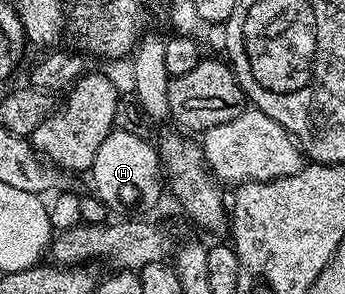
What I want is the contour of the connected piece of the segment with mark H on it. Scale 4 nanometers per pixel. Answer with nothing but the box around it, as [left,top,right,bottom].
[89,128,165,209]

